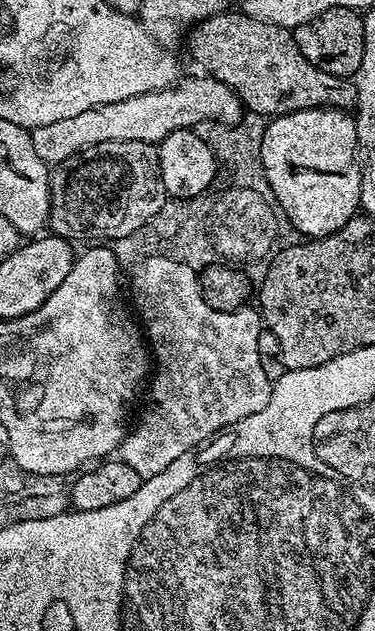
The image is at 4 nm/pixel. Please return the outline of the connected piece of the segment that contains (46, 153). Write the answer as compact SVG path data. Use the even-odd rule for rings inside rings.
M183 77L163 90L148 92L144 96L132 96L132 100L104 104L88 112L80 112L77 116L68 116L52 124L40 124L33 127L30 130L32 148L36 148L36 156L40 156L40 160L48 164L57 164L96 144L109 142L157 144L177 130L201 127L201 122L218 123L224 126L235 126L240 123L244 115L244 107L234 90L228 88L228 84L215 78L197 77Z

